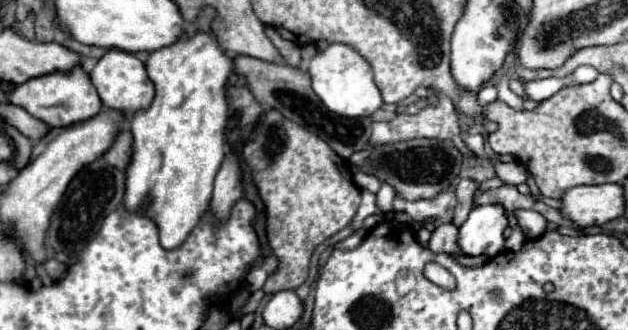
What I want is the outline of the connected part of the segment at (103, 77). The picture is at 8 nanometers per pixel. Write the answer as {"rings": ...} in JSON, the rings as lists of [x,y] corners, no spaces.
{"rings":[[[109,49],[97,61],[95,69],[91,71],[91,81],[103,101],[103,107],[117,109],[117,111],[125,113],[127,117],[141,109],[147,109],[155,95],[155,89],[153,89],[153,83],[149,79],[147,71],[145,71],[145,65],[133,53],[127,53],[121,49]]]}

